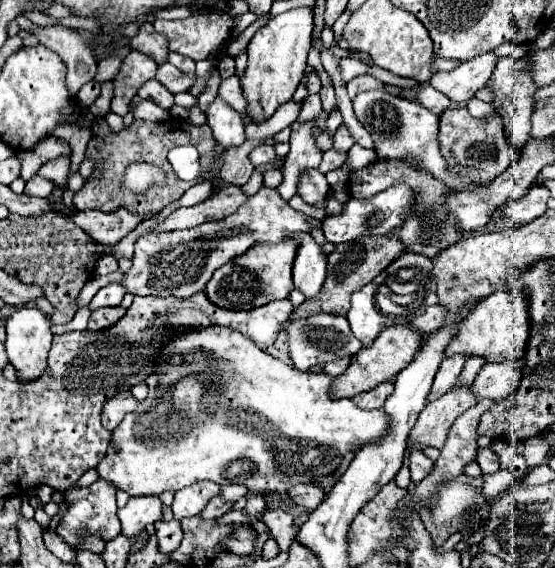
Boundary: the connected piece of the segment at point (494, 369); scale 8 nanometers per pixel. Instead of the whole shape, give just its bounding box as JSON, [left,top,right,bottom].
[474,359,522,399]

